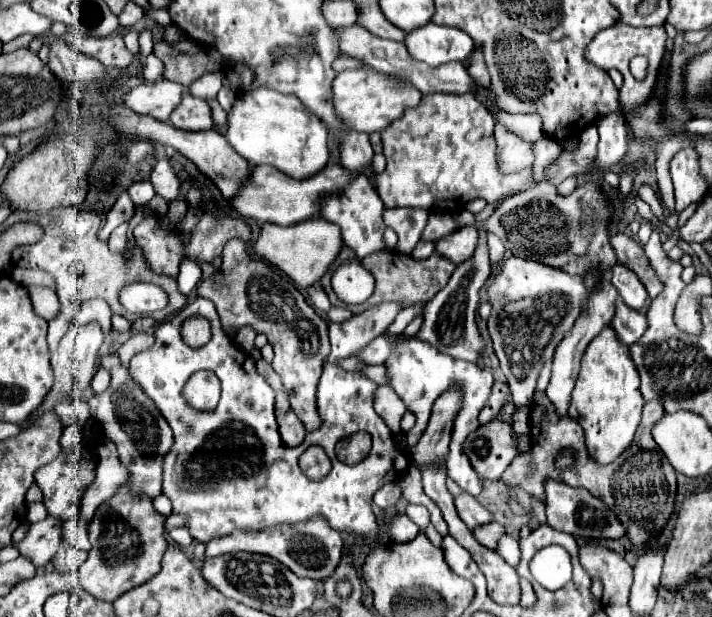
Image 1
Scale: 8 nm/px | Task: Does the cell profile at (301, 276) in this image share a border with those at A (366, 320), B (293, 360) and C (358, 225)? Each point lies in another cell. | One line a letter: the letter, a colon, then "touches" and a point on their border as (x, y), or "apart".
A: apart
B: touches (280, 270)
C: touches (336, 224)

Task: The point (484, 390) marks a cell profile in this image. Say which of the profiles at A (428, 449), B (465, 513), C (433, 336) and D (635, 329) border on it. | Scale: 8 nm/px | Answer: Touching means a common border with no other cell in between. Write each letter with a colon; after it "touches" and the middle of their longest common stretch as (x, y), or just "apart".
A: touches (454, 421)
B: touches (471, 495)
C: touches (443, 352)
D: apart

